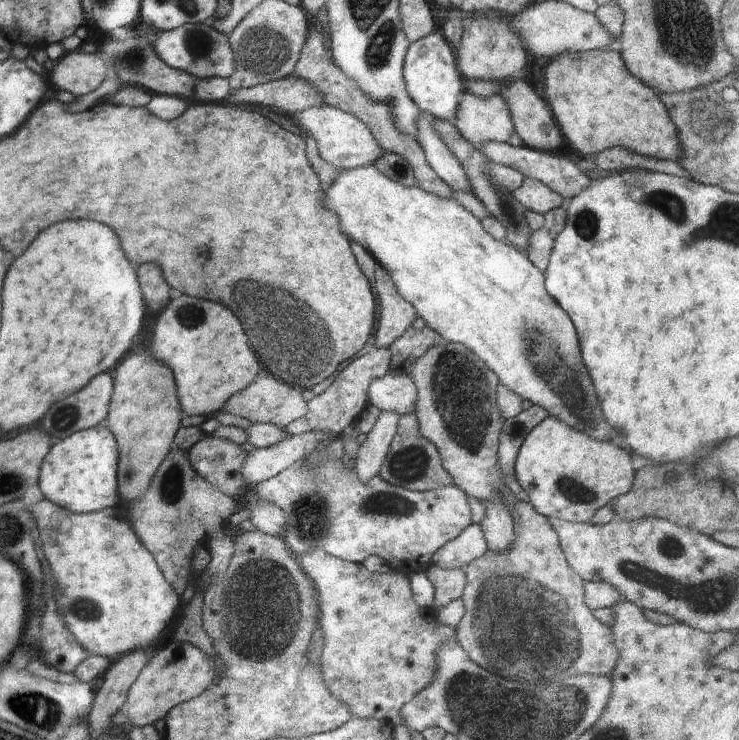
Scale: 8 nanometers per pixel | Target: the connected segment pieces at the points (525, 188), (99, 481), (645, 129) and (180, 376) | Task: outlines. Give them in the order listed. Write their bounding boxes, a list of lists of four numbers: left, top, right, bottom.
[[512,177,566,214],[39,424,119,514],[543,49,681,162],[149,294,260,416]]

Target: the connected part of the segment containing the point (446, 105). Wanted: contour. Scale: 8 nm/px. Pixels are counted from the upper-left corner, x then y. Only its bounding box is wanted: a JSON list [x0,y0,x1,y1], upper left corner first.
[403,30,462,122]

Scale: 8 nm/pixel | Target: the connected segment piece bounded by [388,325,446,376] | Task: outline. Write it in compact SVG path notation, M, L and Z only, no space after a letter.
M412 325L388 347L391 354L388 374L410 376L414 361L440 342L446 343L435 330L428 326Z

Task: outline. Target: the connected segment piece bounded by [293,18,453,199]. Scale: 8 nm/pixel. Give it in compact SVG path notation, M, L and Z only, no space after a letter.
M316 18L309 20L309 36L302 47L293 74L313 84L317 88L317 91L323 96L323 101L326 105L334 105L335 107L341 108L343 111L348 111L355 117L358 117L364 124L367 124L370 132L376 137L376 140L381 144L384 151L399 154L408 160L417 180L416 186L426 192L435 194L438 198L452 199L452 189L432 170L432 167L425 159L421 144L417 140L403 135L394 126L390 109L385 103L377 103L369 99L355 86L355 83L351 79L348 79L335 65L329 42L328 47L324 44L327 34L321 29Z

